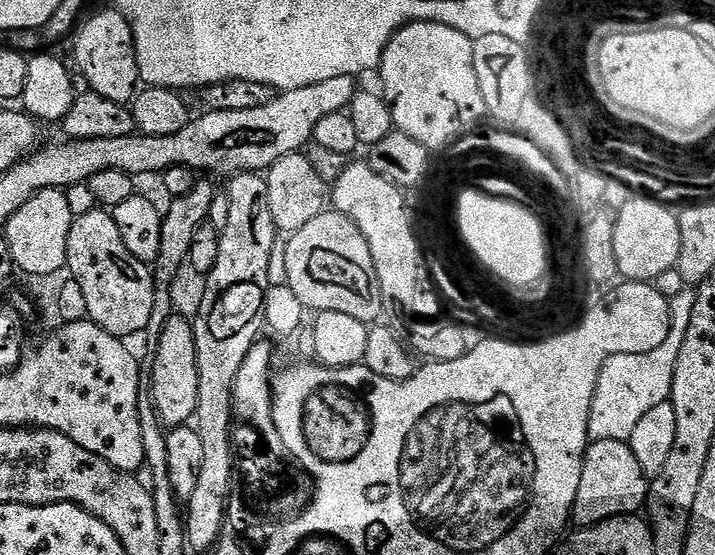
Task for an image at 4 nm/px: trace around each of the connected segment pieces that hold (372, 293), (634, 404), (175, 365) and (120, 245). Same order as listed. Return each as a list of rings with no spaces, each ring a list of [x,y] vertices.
[[[326,210],[318,214],[302,226],[302,230],[291,233],[287,237],[286,247],[286,274],[287,286],[298,296],[305,309],[313,313],[333,312],[334,314],[350,314],[350,318],[358,318],[369,326],[375,325],[381,315],[385,315],[386,309],[382,290],[378,286],[378,274],[374,270],[374,258],[370,258],[370,246],[366,238],[362,238],[362,230],[349,218],[335,210]]]
[[[685,286],[682,294],[670,302],[670,334],[666,334],[666,342],[662,342],[658,350],[618,354],[602,366],[588,419],[589,441],[628,441],[644,415],[654,410],[654,406],[669,403],[674,386],[674,366],[678,366],[678,353],[682,350],[682,342],[686,342],[686,330],[690,330],[690,314],[694,314],[695,301],[695,291]]]
[[[179,314],[169,316],[154,347],[157,350],[152,384],[154,406],[164,426],[179,428],[195,417],[198,406],[198,354],[193,321]]]
[[[99,206],[92,212],[73,219],[70,226],[70,242],[68,243],[68,267],[76,284],[80,287],[80,296],[84,299],[87,319],[106,330],[112,336],[129,338],[145,331],[154,314],[154,298],[158,285],[153,269],[142,263],[130,250],[126,250],[126,242],[122,242],[122,233],[118,231],[118,222],[114,222],[111,211]]]

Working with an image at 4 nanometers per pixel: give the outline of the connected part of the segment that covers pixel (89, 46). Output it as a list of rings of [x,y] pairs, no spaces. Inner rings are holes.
[[[119,10],[111,11],[96,12],[92,17],[89,15],[75,29],[76,64],[91,91],[109,99],[110,102],[127,105],[136,95],[142,81],[138,70],[134,34],[130,30],[128,19]]]

